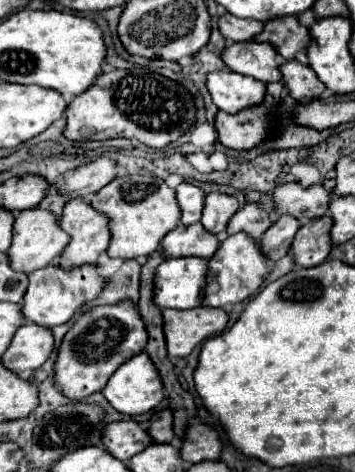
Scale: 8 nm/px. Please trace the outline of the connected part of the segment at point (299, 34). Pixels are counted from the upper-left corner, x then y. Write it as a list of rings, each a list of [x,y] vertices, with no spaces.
[[[286,17],[286,21],[268,21],[256,41],[272,43],[284,59],[296,59],[298,53],[306,51],[312,37],[308,27],[300,25],[294,17]]]

